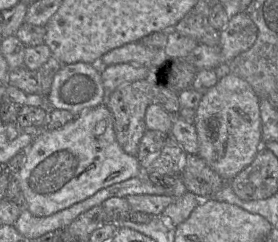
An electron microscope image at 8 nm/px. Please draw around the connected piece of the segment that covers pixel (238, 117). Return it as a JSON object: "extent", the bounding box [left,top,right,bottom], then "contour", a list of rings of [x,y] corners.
{"extent":[194,73,262,182],"contour":[[[228,73],[202,94],[194,121],[198,154],[218,175],[230,182],[250,165],[262,146],[259,98],[248,82]]]}

